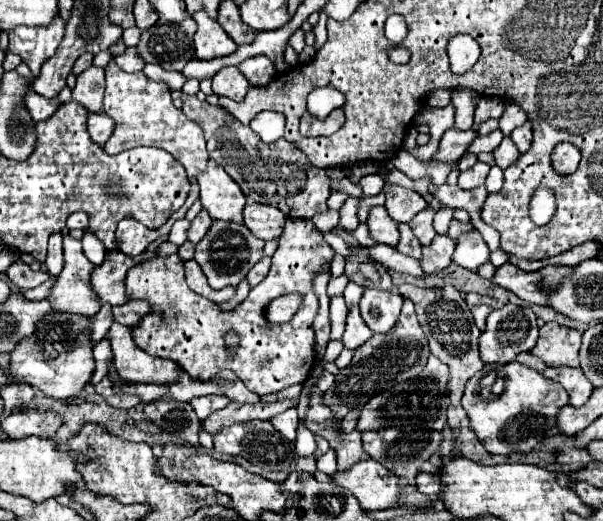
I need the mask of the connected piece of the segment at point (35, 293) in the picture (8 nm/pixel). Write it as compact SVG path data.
M50 279L48 283L44 283L44 285L40 285L40 287L28 289L28 291L24 291L22 295L24 295L24 299L30 299L30 301L40 301L40 299L46 299L46 297L48 297L48 291L50 291L50 287L52 287L52 283L54 283L54 279Z

